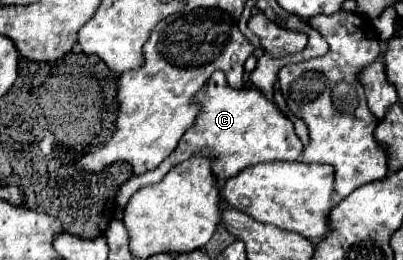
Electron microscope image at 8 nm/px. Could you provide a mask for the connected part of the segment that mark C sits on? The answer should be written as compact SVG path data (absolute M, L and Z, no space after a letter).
M215 71L211 79L205 83L201 91L197 91L195 101L199 103L199 113L195 117L193 127L189 127L175 151L155 169L145 175L133 175L129 183L139 183L139 187L159 183L169 169L191 159L191 157L209 157L213 159L211 171L219 181L237 175L241 169L265 161L295 161L303 145L293 131L293 121L269 99L261 95L261 91L253 87L233 89L227 85L225 75Z

